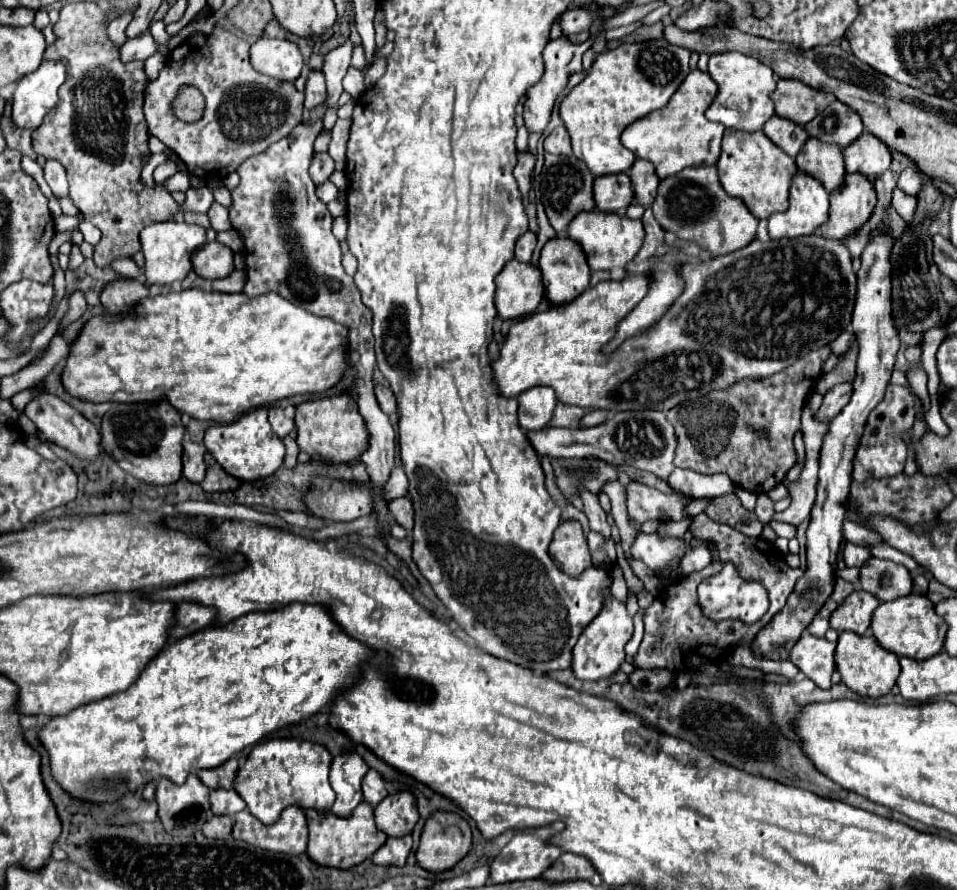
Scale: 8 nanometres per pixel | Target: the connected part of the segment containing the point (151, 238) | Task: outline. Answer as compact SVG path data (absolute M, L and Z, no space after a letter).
M181 220L155 222L141 232L141 246L145 254L145 280L149 284L175 284L181 282L191 270L191 252L205 244L205 228L199 224L187 224Z

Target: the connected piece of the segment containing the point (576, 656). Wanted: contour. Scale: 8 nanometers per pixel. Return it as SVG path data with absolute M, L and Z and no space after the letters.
M609 592L605 594L601 614L589 622L589 626L581 632L575 648L573 648L573 672L579 680L601 680L609 678L613 672L619 670L621 662L625 660L625 644L633 636L633 620L625 610L625 604L619 602Z

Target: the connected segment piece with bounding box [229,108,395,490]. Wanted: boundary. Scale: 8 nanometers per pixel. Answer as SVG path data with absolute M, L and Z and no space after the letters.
M323 108L313 110L311 112L311 122L295 126L285 138L271 144L265 152L247 158L239 166L237 174L241 176L241 182L231 192L233 194L233 206L229 208L229 216L231 216L233 228L237 228L245 236L247 284L245 284L243 292L247 296L261 296L265 292L277 292L285 300L293 302L295 306L301 306L303 310L307 310L315 316L327 316L327 318L343 324L345 328L349 328L345 356L349 358L351 368L357 372L357 380L355 380L355 388L357 388L357 396L359 396L357 404L359 404L359 414L363 416L367 432L369 432L369 446L361 454L361 462L367 466L367 474L371 478L371 484L379 490L389 480L389 474L391 474L391 468L393 468L395 432L393 432L393 426L391 426L389 418L381 412L381 408L375 400L375 392L373 392L373 380L371 378L373 378L373 368L375 368L377 360L375 360L375 350L373 350L375 340L373 340L373 332L371 332L371 310L367 310L363 306L359 296L353 296L353 304L347 304L343 300L347 294L351 294L351 292L355 294L357 288L355 288L353 278L347 276L343 266L341 266L339 240L331 232L333 218L331 218L327 206L315 196L315 184L309 178L313 142L315 142L317 134L323 128L323 114L325 114Z

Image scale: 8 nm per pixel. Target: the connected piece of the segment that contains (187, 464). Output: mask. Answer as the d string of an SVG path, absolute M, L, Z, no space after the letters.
M189 438L183 440L183 476L189 482L201 482L205 478L205 446Z

